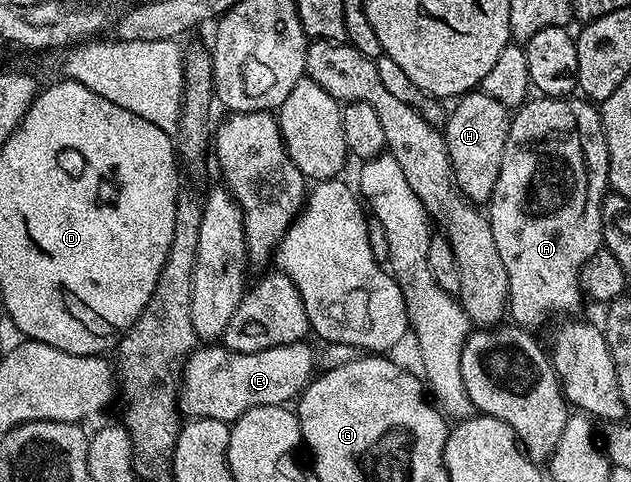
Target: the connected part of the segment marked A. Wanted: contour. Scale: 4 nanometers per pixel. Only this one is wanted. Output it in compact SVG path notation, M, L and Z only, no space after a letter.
M537 96L526 101L509 123L507 148L503 148L499 180L495 180L493 194L487 203L487 217L495 236L495 248L499 248L503 268L507 268L507 314L522 328L541 326L552 314L572 315L569 313L583 302L581 269L597 250L602 249L601 233L605 221L601 215L601 202L610 189L609 153L606 130L601 123L603 114L597 110L600 109L594 103L581 96Z

